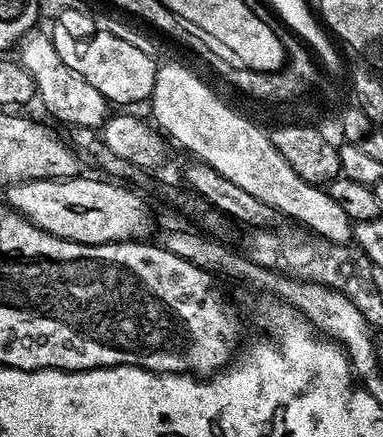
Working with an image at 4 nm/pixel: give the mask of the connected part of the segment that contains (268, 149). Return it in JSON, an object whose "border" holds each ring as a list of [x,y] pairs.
{"border":[[[163,63],[156,74],[154,92],[150,95],[148,107],[154,111],[153,123],[171,141],[176,140],[191,152],[191,157],[202,160],[208,166],[212,166],[212,170],[224,174],[228,182],[236,182],[236,186],[241,186],[248,194],[260,198],[260,202],[268,202],[268,206],[272,206],[283,217],[291,216],[296,223],[302,224],[298,226],[315,236],[323,236],[336,246],[351,243],[352,221],[348,214],[344,214],[344,210],[340,210],[336,202],[332,202],[329,191],[325,187],[304,182],[304,178],[300,178],[300,174],[296,174],[296,170],[292,170],[292,166],[284,162],[280,150],[272,146],[267,129],[257,128],[248,117],[241,116],[234,108],[229,108],[196,73],[189,72],[182,64]]]}

